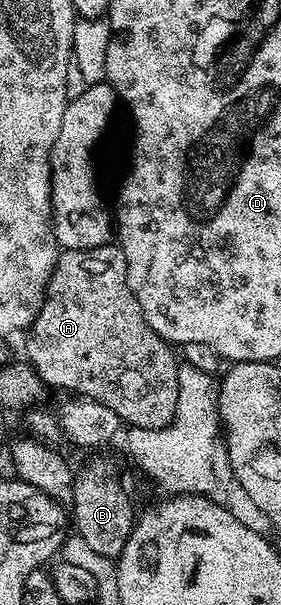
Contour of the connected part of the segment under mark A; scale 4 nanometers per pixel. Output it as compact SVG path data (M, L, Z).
M108 244L98 246L92 250L63 250L60 253L59 263L55 266L55 271L49 274L49 281L45 286L45 297L42 299L41 305L36 309L35 318L32 319L30 326L25 331L27 337L27 355L26 361L41 376L41 380L48 387L60 386L63 390L72 390L70 393L75 396L86 396L97 400L101 404L105 404L109 408L113 408L113 412L117 412L117 416L128 427L136 426L137 428L145 428L146 430L160 430L165 428L168 421L175 416L177 408L177 396L179 395L179 366L175 362L175 354L172 347L157 332L153 332L153 328L149 328L149 324L145 320L145 316L141 312L141 304L137 304L137 296L133 296L133 288L129 284L129 276L127 275L127 261L123 255L123 251L118 245Z

